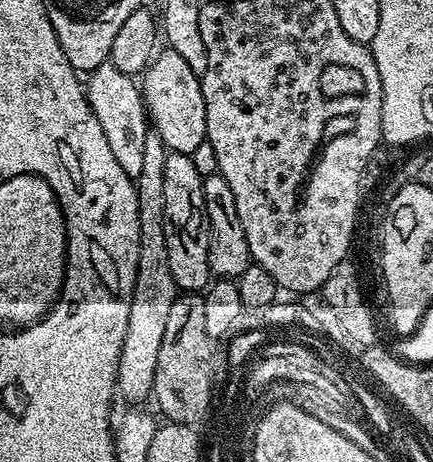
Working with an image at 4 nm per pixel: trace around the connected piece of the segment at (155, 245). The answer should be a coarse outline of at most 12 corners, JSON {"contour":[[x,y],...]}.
{"contour":[[145,137],[139,256],[115,378],[128,404],[152,398],[177,296],[165,225],[168,149]]}

